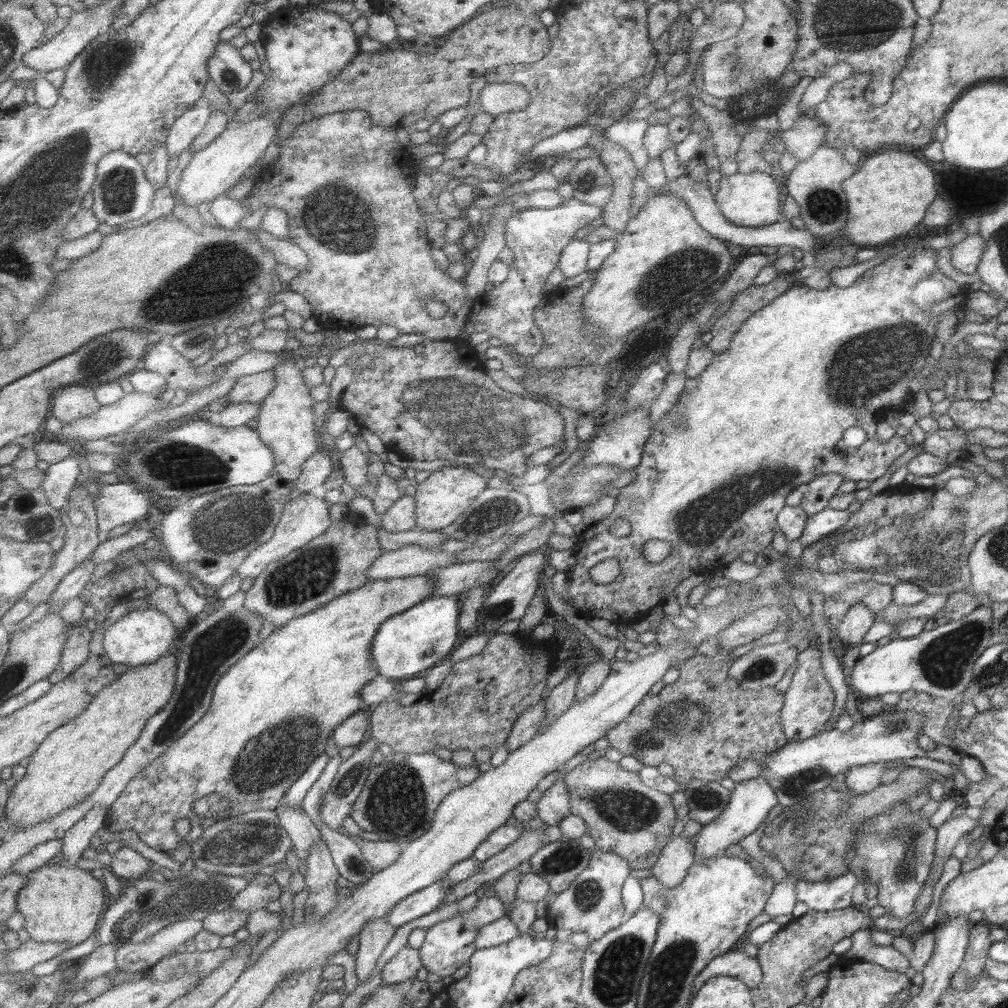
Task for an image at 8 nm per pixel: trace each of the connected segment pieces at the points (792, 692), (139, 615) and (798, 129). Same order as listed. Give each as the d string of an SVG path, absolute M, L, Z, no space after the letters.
M812 643L796 656L797 667L789 681L789 686L783 695L783 704L778 716L778 724L781 725L786 740L803 740L811 738L823 731L825 722L829 720L833 712L833 692L821 671L819 662L819 649L816 643Z
M158 608L147 610L131 610L105 632L104 647L109 658L115 664L143 666L153 664L171 652L171 644L177 639L179 630L168 614Z
M799 116L793 125L781 131L781 142L785 150L798 161L807 160L822 145L826 128L815 118Z

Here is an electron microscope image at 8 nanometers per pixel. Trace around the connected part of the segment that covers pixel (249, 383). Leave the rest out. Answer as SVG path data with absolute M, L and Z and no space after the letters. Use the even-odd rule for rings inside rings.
M271 370L259 372L239 378L225 398L229 400L229 404L239 404L239 402L249 402L249 404L257 404L265 399L269 391L275 385L275 378Z

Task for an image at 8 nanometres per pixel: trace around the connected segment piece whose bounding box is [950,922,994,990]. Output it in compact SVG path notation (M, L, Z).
M986 923L972 924L968 932L968 941L961 965L953 974L950 986L954 990L967 990L970 980L983 973L984 963L988 958L989 945L994 936L989 933Z

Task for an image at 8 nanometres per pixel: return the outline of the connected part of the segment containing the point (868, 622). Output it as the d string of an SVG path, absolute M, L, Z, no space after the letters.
M853 603L835 630L846 648L859 646L865 632L874 626L874 614L863 604Z

